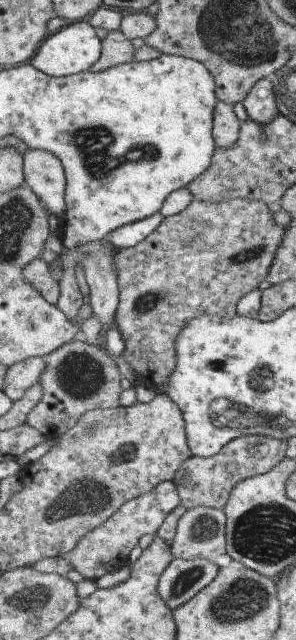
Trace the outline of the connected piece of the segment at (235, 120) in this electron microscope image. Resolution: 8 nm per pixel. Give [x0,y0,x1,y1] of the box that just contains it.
[213,100,242,149]

